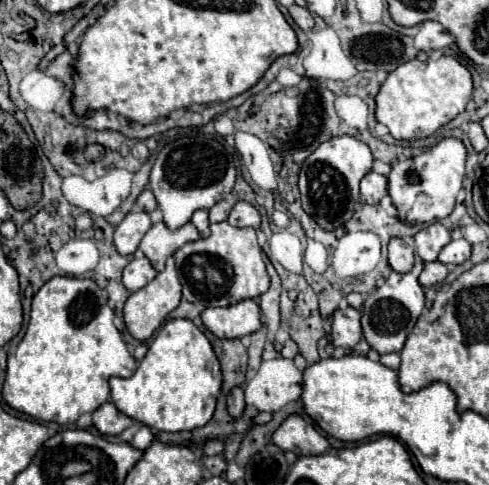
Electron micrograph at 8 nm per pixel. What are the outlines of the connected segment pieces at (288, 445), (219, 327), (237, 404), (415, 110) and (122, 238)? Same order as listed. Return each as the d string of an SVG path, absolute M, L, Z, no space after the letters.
M291 414L273 434L273 442L281 450L291 450L299 456L323 454L329 450L327 438L309 424L301 414Z
M241 300L225 308L205 308L201 320L219 338L241 338L261 328L261 310L255 300Z
M233 388L227 396L227 406L229 406L229 414L233 418L241 418L243 410L245 410L245 398L243 398L243 390L241 388Z
M441 56L437 60L429 58L423 62L413 58L393 70L381 84L381 90L375 96L375 116L381 124L389 128L393 138L417 140L431 136L435 130L439 130L443 124L463 112L467 102L471 100L471 94L471 72L453 56Z
M129 212L115 230L115 246L121 256L129 256L137 250L141 238L151 228L147 212Z

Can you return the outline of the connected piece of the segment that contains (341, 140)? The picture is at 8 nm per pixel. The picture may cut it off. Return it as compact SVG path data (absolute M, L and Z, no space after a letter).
M335 136L323 142L301 166L299 192L307 214L311 214L319 226L333 230L347 222L359 206L359 182L371 172L373 154L369 146L353 136Z

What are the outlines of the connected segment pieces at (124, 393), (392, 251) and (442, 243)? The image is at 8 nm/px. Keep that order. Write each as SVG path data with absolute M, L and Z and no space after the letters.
M167 320L131 378L111 378L113 404L133 420L165 432L205 426L221 392L221 366L207 336L191 320Z
M391 238L389 242L389 266L395 272L409 272L413 268L413 258L415 258L415 250L405 244L401 238Z
M433 222L429 226L425 226L423 230L419 230L415 234L415 248L417 254L425 260L425 262L433 262L437 260L439 252L451 242L451 230L447 230L441 222Z

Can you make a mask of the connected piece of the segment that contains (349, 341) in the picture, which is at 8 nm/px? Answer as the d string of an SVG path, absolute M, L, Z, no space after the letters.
M347 306L343 310L335 310L333 314L333 330L331 330L331 344L351 350L361 340L361 312Z

